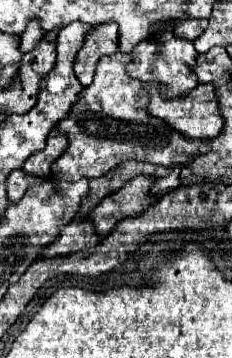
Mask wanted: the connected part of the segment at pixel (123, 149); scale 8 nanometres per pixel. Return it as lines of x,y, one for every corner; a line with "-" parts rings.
117,51
113,57
101,57
95,69
93,83
79,93
79,99
77,103
73,103
69,115
53,127
53,131
69,139
65,153
61,155
61,159
57,159
61,161
63,181
79,181
81,177
101,177
125,159
141,159
157,165
185,165
189,163
189,159
193,159
193,155
199,155
201,151
209,151
207,141
185,139
181,133
173,131
169,125
161,123
157,117
151,117
147,113
147,95
141,89
141,81
129,77
127,73
127,65
131,61
133,61
133,55
121,53
121,51

